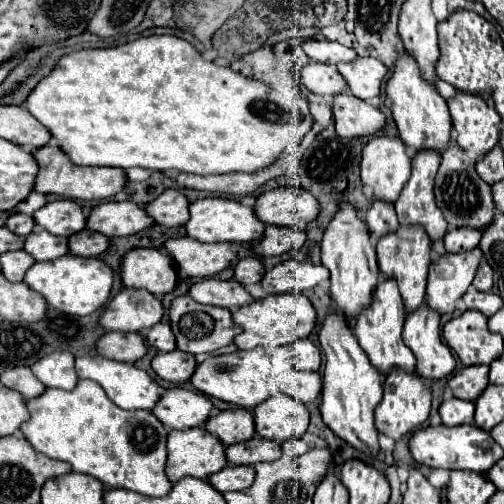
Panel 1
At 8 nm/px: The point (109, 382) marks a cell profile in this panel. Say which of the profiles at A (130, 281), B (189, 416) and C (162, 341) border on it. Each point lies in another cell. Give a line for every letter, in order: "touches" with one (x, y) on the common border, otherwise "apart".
A: apart
B: touches (158, 401)
C: apart

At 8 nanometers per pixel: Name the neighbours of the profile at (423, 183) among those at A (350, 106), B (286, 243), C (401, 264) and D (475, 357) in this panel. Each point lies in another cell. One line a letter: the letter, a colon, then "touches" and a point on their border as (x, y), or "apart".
A: apart
B: apart
C: touches (421, 229)
D: apart

